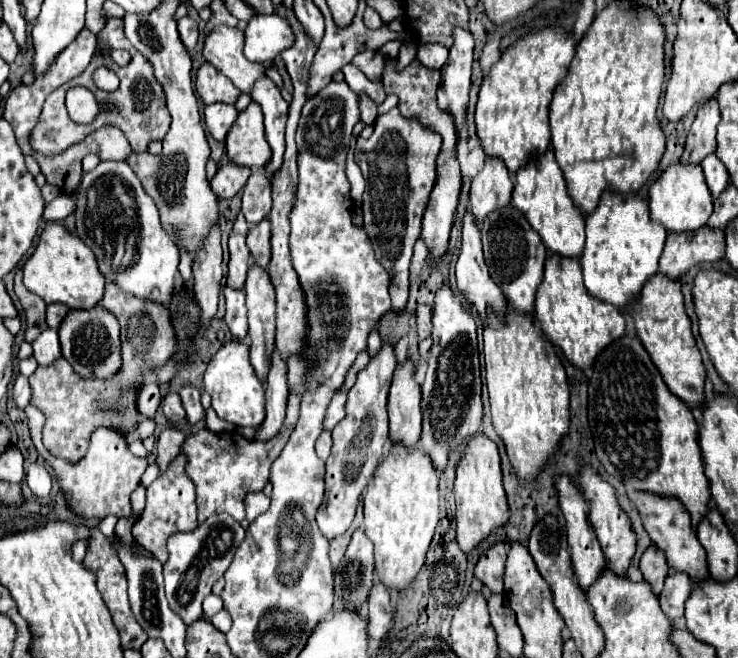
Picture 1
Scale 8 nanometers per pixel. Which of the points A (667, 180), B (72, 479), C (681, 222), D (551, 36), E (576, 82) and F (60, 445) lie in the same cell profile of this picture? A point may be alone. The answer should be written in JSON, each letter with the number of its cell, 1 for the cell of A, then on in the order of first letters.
{"A":1,"B":2,"C":1,"D":3,"E":4,"F":5}

